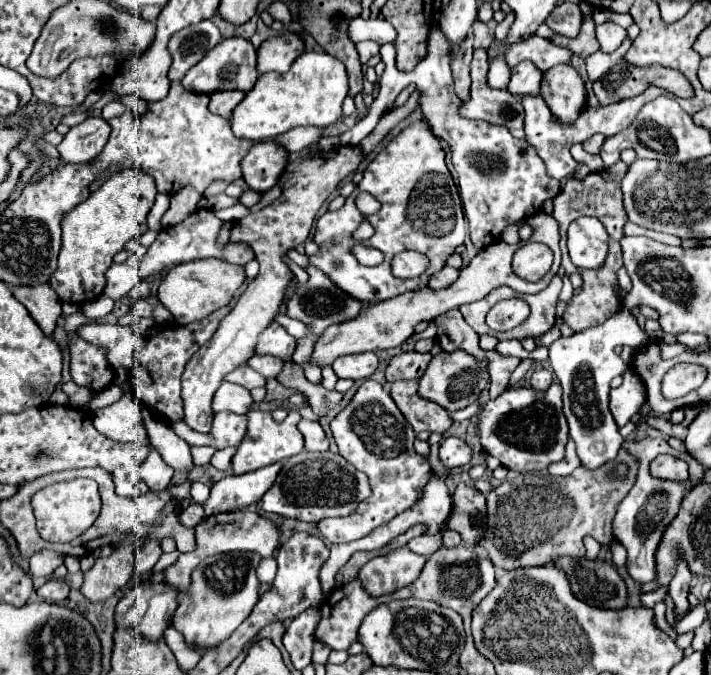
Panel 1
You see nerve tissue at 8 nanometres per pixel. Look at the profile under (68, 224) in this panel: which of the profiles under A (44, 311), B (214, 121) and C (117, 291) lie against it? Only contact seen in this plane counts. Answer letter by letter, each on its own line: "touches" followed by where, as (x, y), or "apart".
A: touches (54, 291)
B: touches (150, 175)
C: touches (105, 277)

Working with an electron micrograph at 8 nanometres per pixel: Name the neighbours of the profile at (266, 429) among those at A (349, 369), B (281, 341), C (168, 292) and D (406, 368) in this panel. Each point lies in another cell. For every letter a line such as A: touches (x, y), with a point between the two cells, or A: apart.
A: apart
B: apart
C: apart
D: apart

